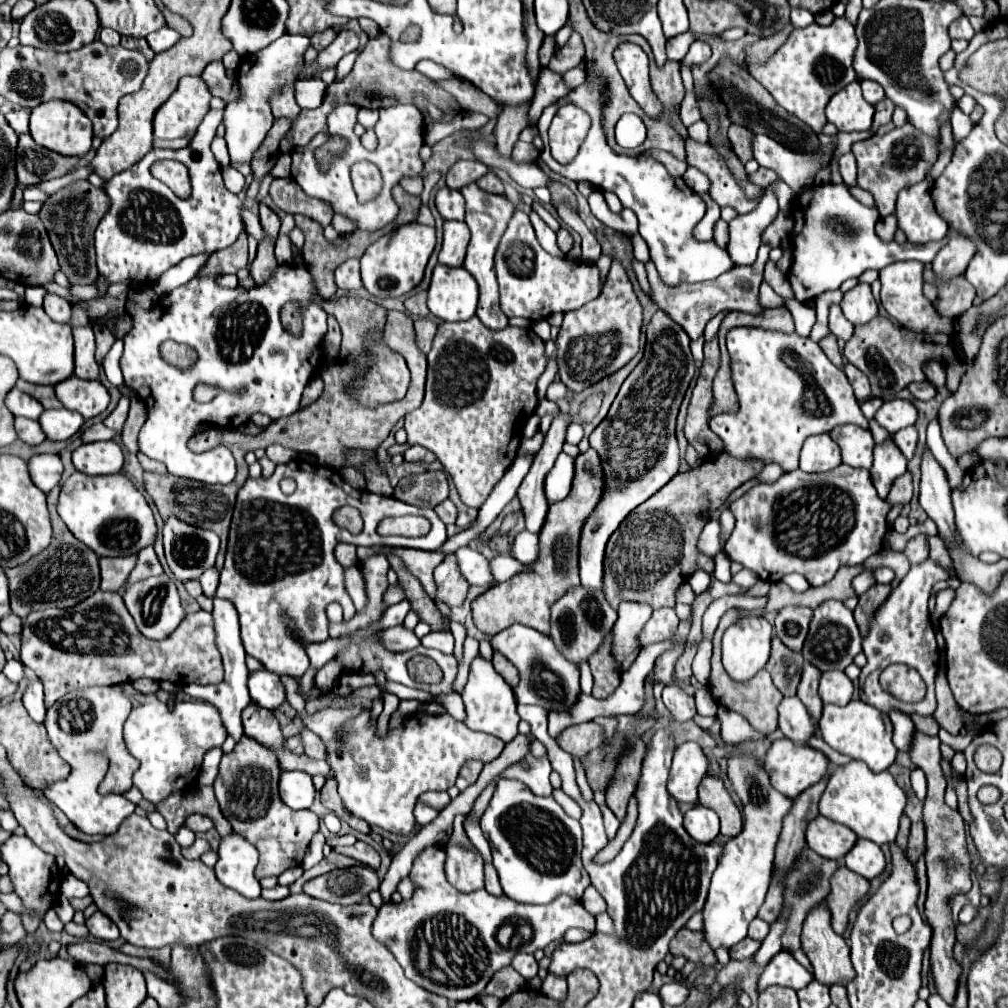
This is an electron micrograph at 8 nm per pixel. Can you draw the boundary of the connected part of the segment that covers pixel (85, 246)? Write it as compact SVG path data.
M76 181L58 193L50 195L40 211L40 219L50 235L54 251L60 261L60 271L72 285L88 285L98 279L96 257L94 257L94 231L108 209L108 197L102 189L92 187L88 181Z

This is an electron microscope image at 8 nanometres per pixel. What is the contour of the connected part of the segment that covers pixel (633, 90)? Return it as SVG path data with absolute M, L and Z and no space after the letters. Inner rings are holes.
M622 43L614 51L614 59L616 59L616 65L620 69L622 79L626 81L626 87L628 87L632 99L648 115L658 115L660 113L660 101L656 99L656 95L650 89L646 53L634 43Z

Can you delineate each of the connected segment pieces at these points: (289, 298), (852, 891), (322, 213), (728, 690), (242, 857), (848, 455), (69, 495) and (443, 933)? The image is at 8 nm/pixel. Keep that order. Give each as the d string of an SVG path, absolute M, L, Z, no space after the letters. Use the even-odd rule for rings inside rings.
M282 265L276 269L274 277L264 287L228 289L218 285L216 277L202 275L202 277L190 279L184 287L178 287L170 295L164 295L158 301L158 305L152 309L144 309L138 303L128 301L126 311L132 317L132 329L124 337L124 353L120 359L120 369L124 373L124 383L130 389L134 389L148 407L148 419L140 429L140 437L138 437L140 451L150 459L162 461L168 467L168 471L176 477L194 479L210 485L232 483L232 479L236 477L236 461L228 447L214 447L198 455L188 449L188 441L192 435L198 433L198 427L202 425L240 427L248 423L254 413L264 413L276 421L282 417L290 417L300 409L302 391L308 385L308 379L318 365L320 343L326 333L326 311L322 309L320 303L314 301L314 297L318 297L318 287L312 275L306 271L306 267ZM286 303L300 305L300 311L302 311L300 335L294 335L288 329L278 329L278 323L276 325L272 323L272 321L278 321L278 313ZM168 339L176 343L184 343L198 353L198 359L192 365L192 369L178 369L176 365L170 365L168 361L162 359L160 345ZM198 383L214 385L220 389L220 393L210 403L198 403L194 401L194 395L192 395Z
M844 865L836 871L836 875L832 875L830 883L832 883L832 891L826 897L826 901L832 911L832 929L838 935L844 935L844 931L848 929L850 911L868 893L870 883L868 879L852 873Z
M274 179L272 187L270 187L270 197L274 199L274 203L288 211L288 213L300 213L306 215L314 221L318 221L322 227L328 227L332 221L332 209L328 207L328 203L322 203L318 199L310 199L308 195L304 195L304 191L300 189L300 185L292 179Z
M730 609L730 611L726 611L724 613L724 617L720 619L720 625L718 625L718 629L716 629L716 633L714 633L714 655L712 655L712 675L710 675L710 683L708 683L708 689L710 689L710 693L712 693L712 697L720 703L720 705L724 705L724 707L728 707L728 709L732 709L732 711L736 711L736 713L740 713L742 717L746 717L748 719L748 723L756 729L756 731L760 731L760 733L764 733L764 735L770 735L770 733L774 733L776 731L776 727L778 727L778 705L780 705L780 701L782 701L782 693L774 687L774 683L772 683L772 679L770 679L770 675L768 675L768 671L758 671L756 673L756 677L752 677L750 681L746 681L746 683L736 683L736 681L732 681L730 677L728 677L728 673L724 671L724 667L722 667L721 661L721 642L722 642L722 633L730 627L730 623L734 623L734 621L740 621L740 609Z
M232 833L222 839L218 855L220 857L214 867L218 881L248 899L260 897L260 883L254 875L258 865L256 847L238 833Z
M838 425L838 427L834 427L830 437L842 449L842 463L856 467L856 469L872 467L874 439L868 429L862 429L856 425Z
M80 471L72 473L60 489L58 515L76 539L88 545L98 557L134 555L156 539L156 523L144 495L122 475L90 477Z
M438 845L426 847L414 859L410 871L410 879L416 885L414 895L408 901L380 907L372 925L372 935L392 949L392 955L402 965L408 979L426 991L446 997L450 1003L478 997L492 975L500 971L500 967L512 963L518 949L524 953L544 949L548 943L560 941L570 927L594 931L594 917L580 901L568 895L560 895L548 905L524 905L506 895L494 897L484 889L460 893L446 879L444 859L446 853ZM504 925L510 927L510 935L502 941L500 929Z

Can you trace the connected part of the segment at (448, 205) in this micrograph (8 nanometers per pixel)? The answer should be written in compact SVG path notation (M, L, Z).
M442 187L436 193L436 209L444 219L464 221L464 197L460 191Z

